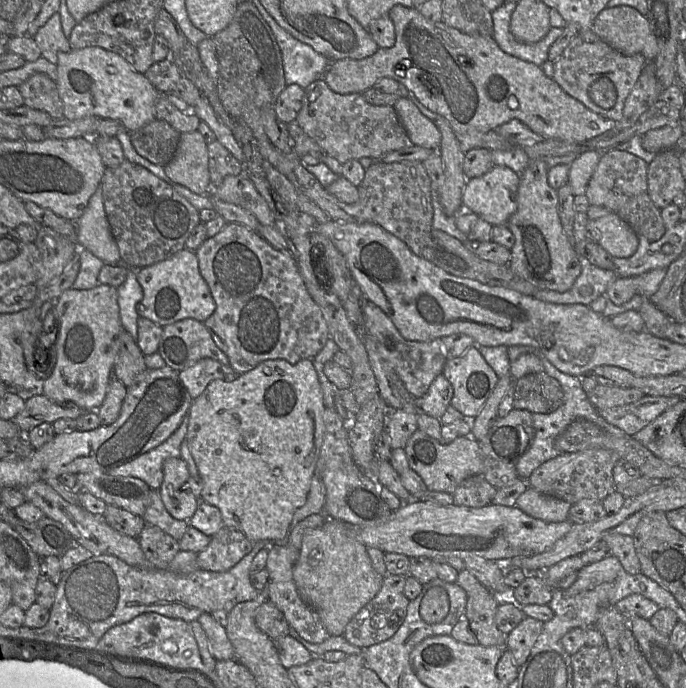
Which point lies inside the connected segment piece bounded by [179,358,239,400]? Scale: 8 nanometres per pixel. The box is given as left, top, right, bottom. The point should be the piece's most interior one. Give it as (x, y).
(196, 378)

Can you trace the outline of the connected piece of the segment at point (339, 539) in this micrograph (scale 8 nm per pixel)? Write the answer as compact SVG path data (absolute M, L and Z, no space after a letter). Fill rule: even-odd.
M327 518L323 526L308 530L299 549L293 577L302 600L319 615L330 636L343 635L346 625L381 589L384 577L373 568L367 547L345 523Z

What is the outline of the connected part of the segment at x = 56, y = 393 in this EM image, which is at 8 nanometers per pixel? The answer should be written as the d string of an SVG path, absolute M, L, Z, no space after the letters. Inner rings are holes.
M98 285L88 290L70 288L53 302L52 310L58 323L55 365L50 376L39 381L39 392L56 403L73 402L85 412L96 411L101 406L111 380L113 365L120 349L120 337L124 330L117 300L117 288Z

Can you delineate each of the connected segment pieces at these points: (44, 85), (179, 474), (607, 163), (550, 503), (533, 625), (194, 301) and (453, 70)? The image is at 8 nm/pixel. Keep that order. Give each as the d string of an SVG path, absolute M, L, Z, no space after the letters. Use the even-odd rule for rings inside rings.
M35 73L19 87L24 105L48 113L53 119L63 117L64 105L57 83L45 73Z
M181 457L164 461L163 482L158 492L167 512L180 521L189 521L201 502L187 491L189 478L187 463Z
M616 148L603 151L603 155L588 183L585 196L592 206L617 212L634 197L648 191L648 163L625 150Z
M528 487L517 499L516 507L524 513L545 522L563 522L569 519L571 504Z
M524 617L523 620L506 636L505 646L510 651L516 666L520 667L527 660L531 649L540 636L544 622Z
M184 248L169 259L137 270L136 277L143 289L143 298L137 305L137 313L161 327L186 318L204 322L215 311L215 301L199 271L195 251Z
M395 5L390 9L387 16L392 20L394 24L395 44L390 48L379 48L373 55L363 59L356 60L345 58L331 62L323 75L323 80L327 83L328 87L331 90L339 94L363 93L365 90L374 87L379 79L392 78L400 82L401 85L403 85L413 97L415 97L430 111L437 113L447 119L456 134L466 132L488 132L490 130L496 130L500 125L512 119L518 119L526 124L532 131L541 135L547 140L564 140L571 143L584 143L588 140L602 135L605 132L612 130L617 124L616 121L603 117L591 111L579 100L575 99L567 92L565 92L561 88L561 86L550 76L546 68L537 66L534 63L524 61L518 57L505 53L498 46L493 36L469 35L446 25L443 21L430 22L415 7Z

